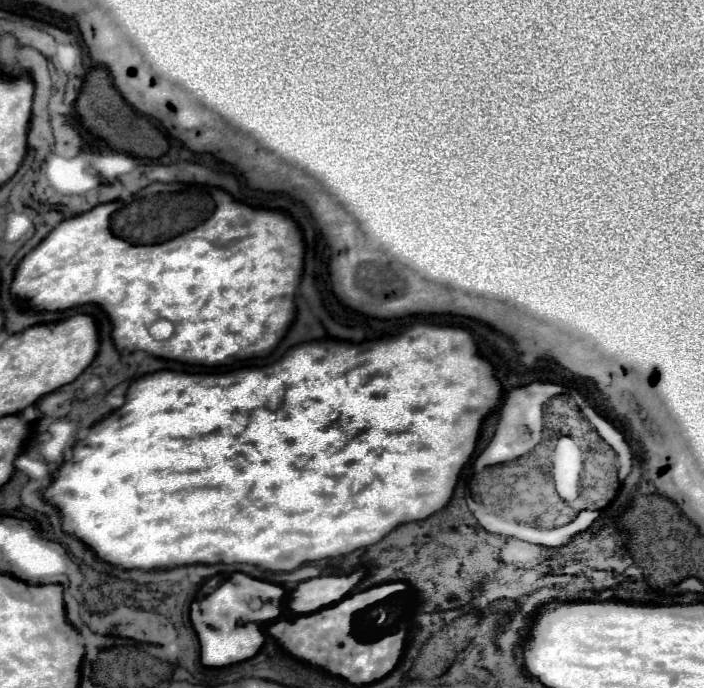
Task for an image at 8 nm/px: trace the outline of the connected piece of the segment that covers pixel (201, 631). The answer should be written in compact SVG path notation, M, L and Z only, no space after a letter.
M235 572L205 580L197 600L191 604L191 624L199 636L201 662L209 668L223 668L259 654L265 646L263 624L281 616L285 590L279 584L263 582Z

